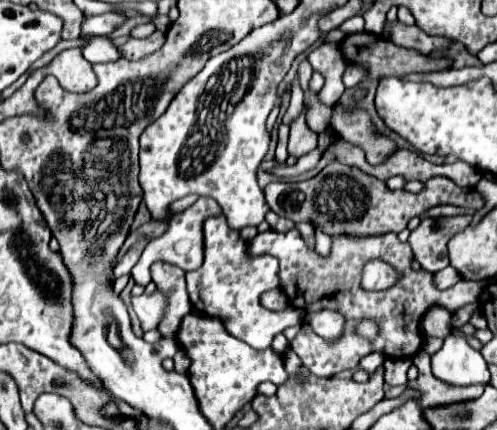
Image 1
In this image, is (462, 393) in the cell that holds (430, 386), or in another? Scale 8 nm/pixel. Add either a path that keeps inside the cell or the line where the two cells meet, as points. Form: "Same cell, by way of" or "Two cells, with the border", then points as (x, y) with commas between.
Same cell, by way of (445, 395)

